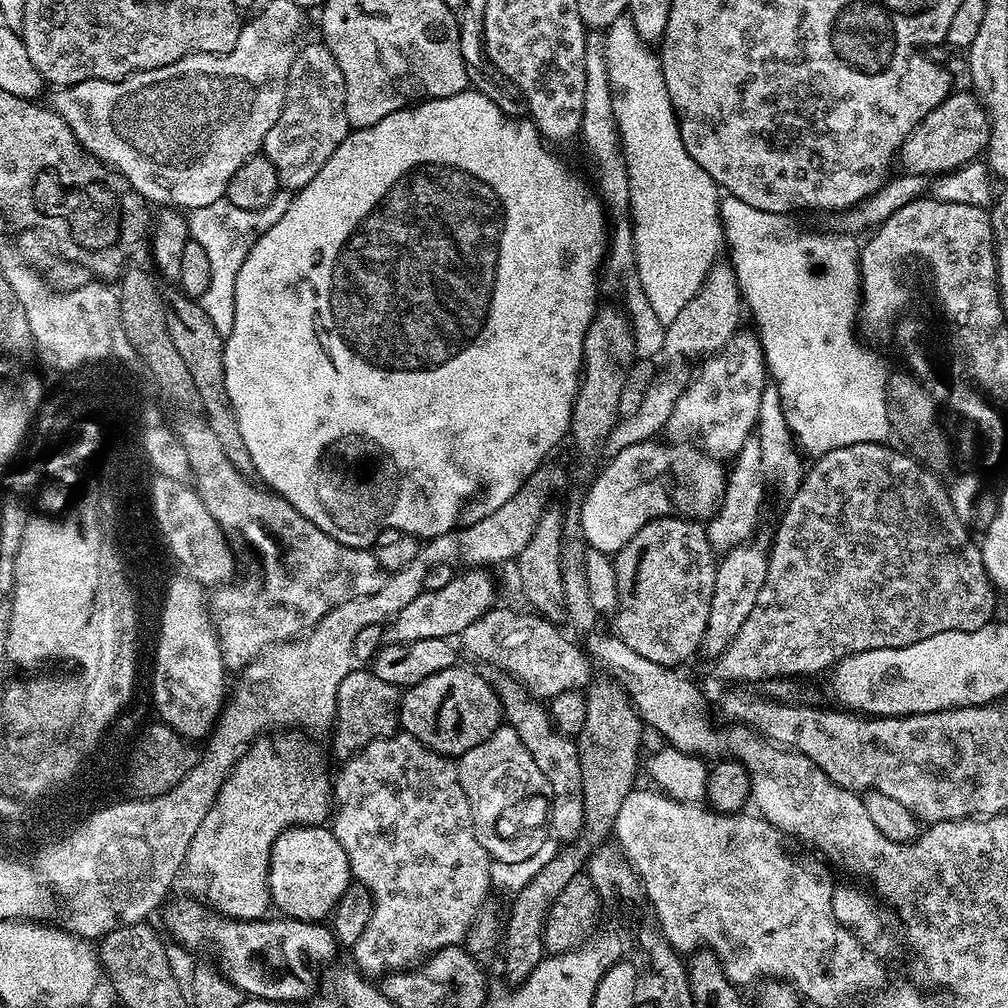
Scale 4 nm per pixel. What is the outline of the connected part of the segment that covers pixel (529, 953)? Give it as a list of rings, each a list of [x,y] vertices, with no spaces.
[[[597,679],[589,685],[583,728],[576,735],[582,771],[584,818],[579,840],[575,844],[563,845],[532,881],[519,885],[517,892],[520,893],[508,912],[508,929],[502,932],[503,979],[512,986],[526,982],[526,978],[530,978],[530,974],[534,974],[536,967],[544,961],[544,928],[548,925],[548,915],[558,894],[562,894],[571,878],[581,875],[592,852],[603,845],[601,843],[607,836],[609,839],[615,829],[616,816],[637,783],[635,780],[644,723],[627,692],[613,679],[607,679]]]

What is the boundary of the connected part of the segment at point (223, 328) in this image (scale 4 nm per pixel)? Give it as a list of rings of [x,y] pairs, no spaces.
[[[278,194],[270,206],[259,208],[259,210],[242,210],[242,206],[234,206],[227,198],[218,202],[210,202],[210,206],[191,209],[188,216],[189,232],[194,228],[200,228],[200,232],[208,232],[208,236],[204,236],[204,240],[216,240],[216,244],[228,244],[228,248],[216,248],[216,252],[212,252],[210,272],[216,272],[216,284],[210,282],[210,286],[202,298],[206,314],[210,318],[210,322],[214,322],[214,330],[218,330],[225,338],[228,337],[234,326],[234,286],[238,282],[238,272],[242,270],[240,256],[246,256],[244,248],[240,248],[240,252],[236,252],[236,248],[232,248],[232,244],[236,244],[236,236],[240,236],[240,232],[244,232],[244,228],[256,228],[257,236],[270,230],[270,226],[274,226],[274,222],[278,222],[278,218],[282,218],[282,214],[286,214],[289,203],[287,195]]]

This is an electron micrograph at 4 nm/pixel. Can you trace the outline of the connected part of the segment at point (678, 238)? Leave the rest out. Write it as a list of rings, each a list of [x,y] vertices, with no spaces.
[[[629,15],[618,17],[605,31],[604,56],[613,92],[613,110],[629,178],[629,217],[632,220],[634,270],[656,316],[664,325],[676,320],[688,302],[703,287],[717,263],[718,253],[725,249],[721,226],[722,192],[708,172],[690,156],[681,138],[680,123],[673,109],[665,76],[657,53],[641,38]]]

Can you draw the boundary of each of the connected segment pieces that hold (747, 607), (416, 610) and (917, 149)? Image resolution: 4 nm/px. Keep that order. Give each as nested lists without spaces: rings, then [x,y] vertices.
[[[749,542],[733,548],[719,561],[716,589],[710,604],[710,622],[706,622],[706,634],[700,643],[700,652],[709,658],[721,656],[728,649],[758,602],[758,594],[766,582],[770,552],[767,547],[756,543]]]
[[[484,568],[467,569],[453,575],[452,580],[440,590],[425,589],[385,627],[385,641],[405,644],[429,638],[448,640],[454,635],[461,635],[466,626],[472,625],[478,618],[491,611],[497,603],[496,586],[488,573],[490,572]]]
[[[953,91],[908,136],[898,153],[899,167],[901,164],[905,173],[929,178],[935,177],[935,172],[951,174],[963,164],[973,163],[979,157],[976,155],[987,149],[990,131],[988,114],[979,99],[968,92]]]

